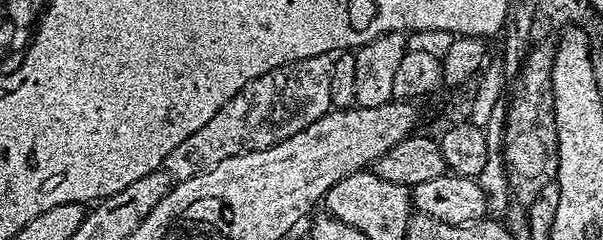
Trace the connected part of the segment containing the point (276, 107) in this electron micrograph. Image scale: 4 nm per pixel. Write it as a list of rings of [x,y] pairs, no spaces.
[[[311,56],[284,64],[280,68],[270,70],[254,82],[250,82],[202,130],[194,130],[186,142],[174,146],[164,159],[163,171],[172,175],[173,181],[189,180],[214,167],[226,158],[241,156],[247,152],[266,150],[270,146],[280,144],[288,136],[302,131],[306,126],[322,118],[332,108],[330,102],[330,70],[333,57]]]

